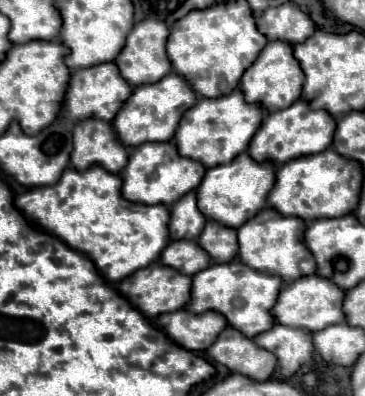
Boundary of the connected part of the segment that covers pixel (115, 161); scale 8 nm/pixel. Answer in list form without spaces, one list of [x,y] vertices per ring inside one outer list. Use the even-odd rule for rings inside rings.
[[[82,120],[74,126],[74,150],[72,150],[72,156],[70,156],[70,166],[74,170],[84,172],[84,170],[88,170],[96,164],[96,166],[102,166],[104,170],[108,170],[112,174],[120,174],[122,168],[126,166],[126,160],[128,160],[128,150],[114,136],[110,122]]]

